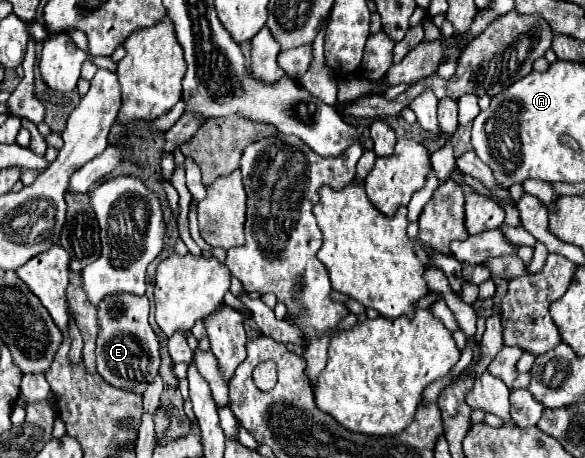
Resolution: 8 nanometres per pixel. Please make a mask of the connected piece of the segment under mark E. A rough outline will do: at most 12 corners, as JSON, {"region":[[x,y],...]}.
{"region":[[148,298],[98,304],[96,370],[142,394],[160,352]]}

